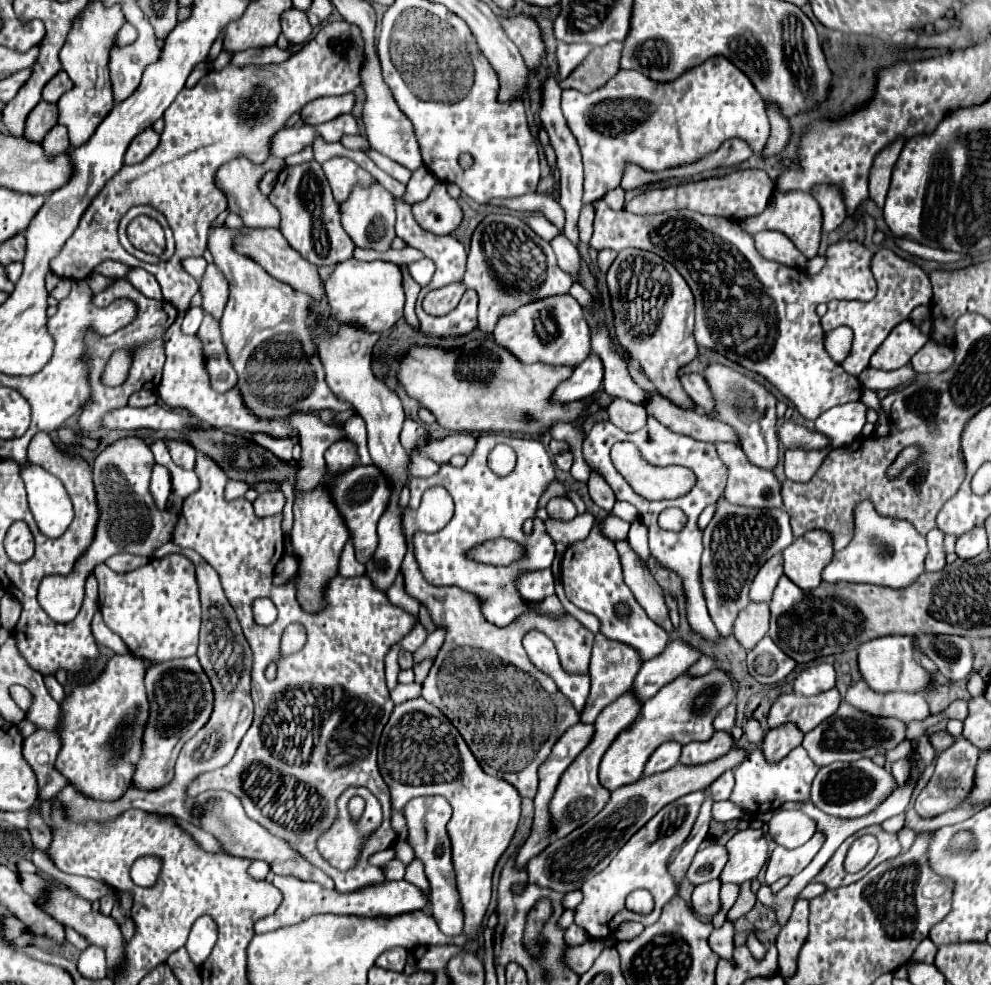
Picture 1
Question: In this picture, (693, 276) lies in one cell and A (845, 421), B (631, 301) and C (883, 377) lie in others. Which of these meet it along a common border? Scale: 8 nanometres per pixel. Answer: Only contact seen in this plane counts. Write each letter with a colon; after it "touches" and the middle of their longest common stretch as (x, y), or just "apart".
A: touches (834, 406)
B: touches (664, 259)
C: touches (860, 383)

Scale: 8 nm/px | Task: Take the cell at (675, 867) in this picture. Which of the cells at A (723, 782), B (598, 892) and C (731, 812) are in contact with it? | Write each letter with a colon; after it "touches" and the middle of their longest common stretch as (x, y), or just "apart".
A: touches (710, 796)
B: touches (684, 842)
C: touches (711, 811)

